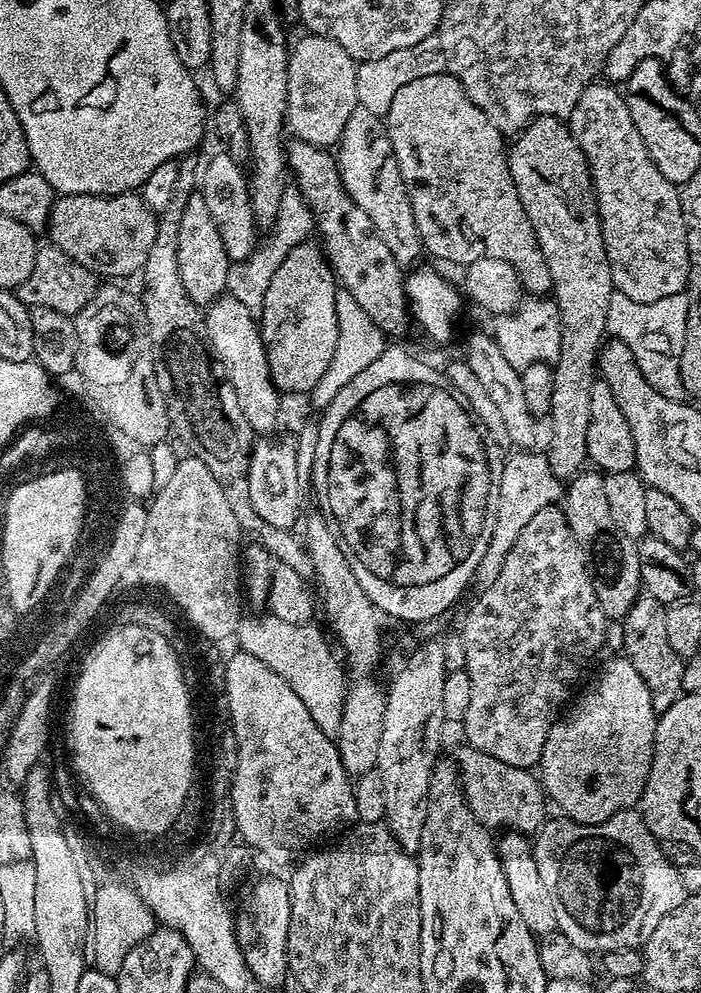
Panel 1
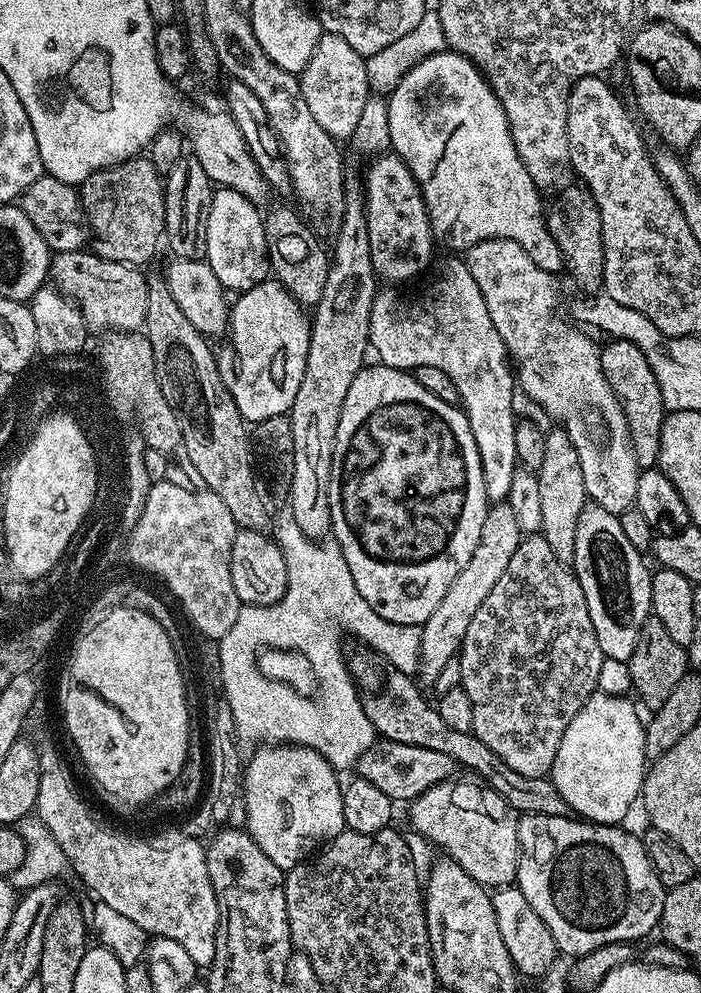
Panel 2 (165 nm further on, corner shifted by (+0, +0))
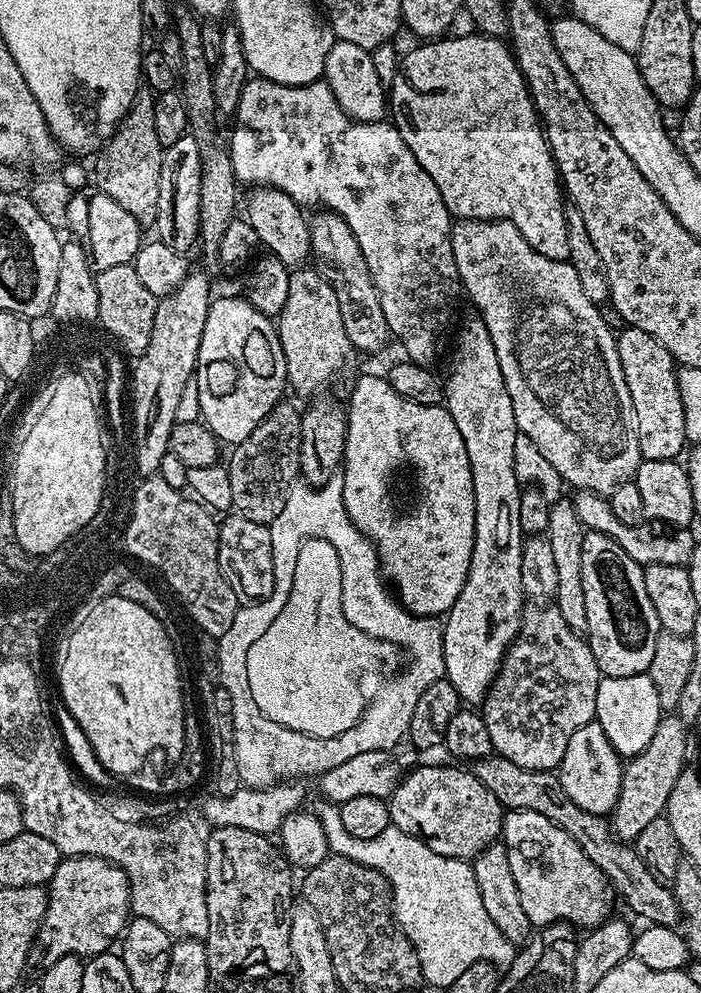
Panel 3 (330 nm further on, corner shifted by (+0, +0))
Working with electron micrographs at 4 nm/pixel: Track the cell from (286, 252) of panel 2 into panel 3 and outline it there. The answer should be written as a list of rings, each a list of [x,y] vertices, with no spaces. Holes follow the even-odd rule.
[[[301,266],[289,271],[288,277],[290,278],[290,290],[286,293],[286,306],[282,306],[278,317],[278,331],[286,358],[287,387],[291,391],[293,388],[300,396],[312,398],[323,393],[327,389],[324,387],[351,362],[354,349],[346,334],[346,326],[342,326],[342,310],[338,306],[334,286],[330,286],[330,282],[326,282],[322,273],[312,266]]]

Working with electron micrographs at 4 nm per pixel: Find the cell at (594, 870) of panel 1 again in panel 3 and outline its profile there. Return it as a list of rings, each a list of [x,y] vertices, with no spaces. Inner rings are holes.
[[[505,811],[502,843],[509,855],[511,873],[521,896],[522,908],[532,926],[563,922],[580,930],[591,930],[613,915],[613,893],[599,866],[550,818],[533,812]]]

